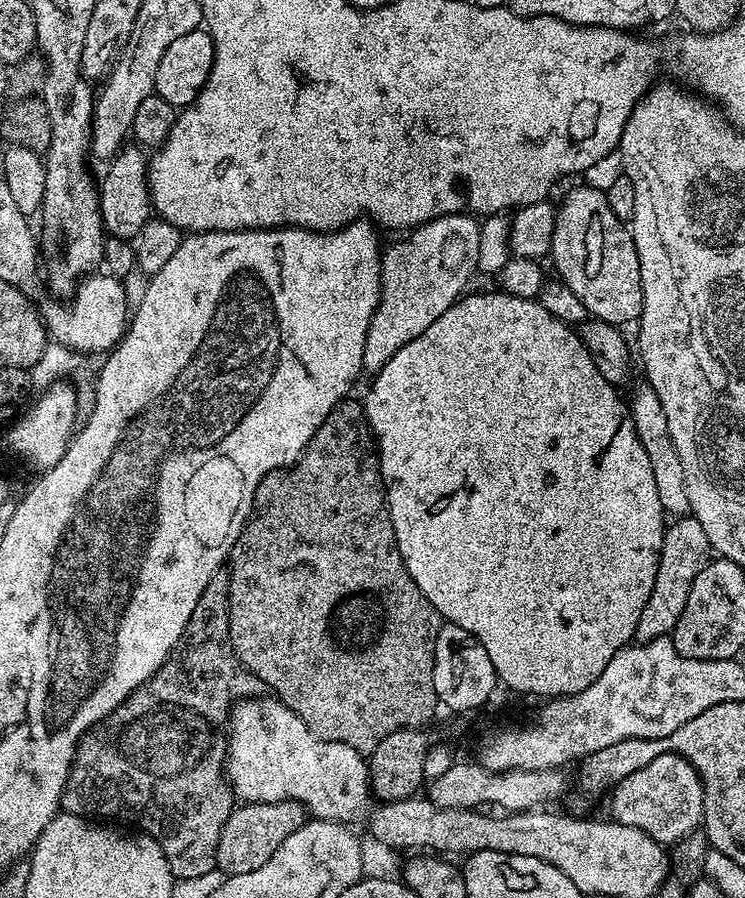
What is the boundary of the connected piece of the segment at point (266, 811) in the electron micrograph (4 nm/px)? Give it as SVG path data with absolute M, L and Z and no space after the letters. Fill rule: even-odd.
M279 800L278 802L262 802L261 804L245 804L233 807L232 813L226 818L226 826L222 826L222 834L218 838L216 851L216 868L228 876L247 874L249 870L258 870L269 860L270 854L306 823L306 813L297 800Z

